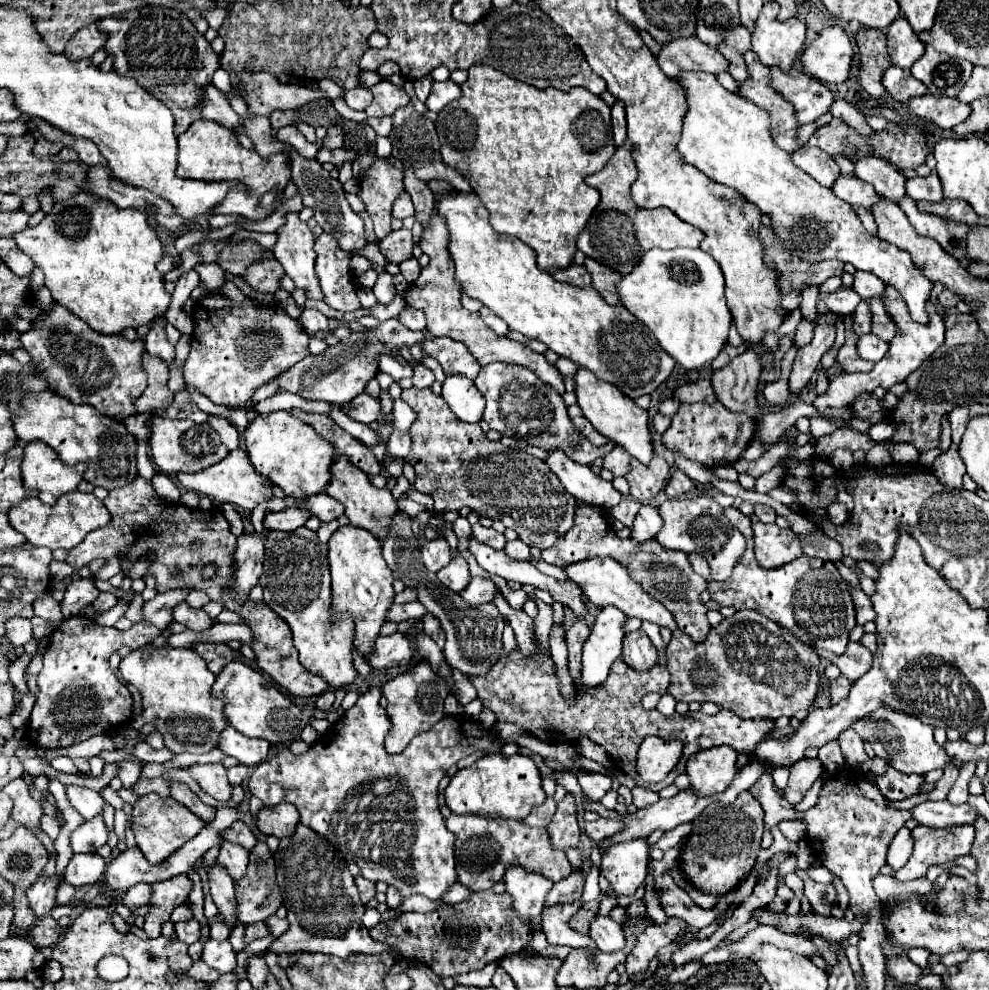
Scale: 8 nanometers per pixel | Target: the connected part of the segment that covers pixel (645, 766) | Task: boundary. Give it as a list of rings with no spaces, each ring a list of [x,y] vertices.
[[[646,737],[638,749],[638,775],[648,783],[660,783],[676,769],[682,757],[682,741]]]

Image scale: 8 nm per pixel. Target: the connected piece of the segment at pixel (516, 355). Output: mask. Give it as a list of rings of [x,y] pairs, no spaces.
[[[432,179],[428,183],[432,195],[434,195],[434,211],[432,211],[432,217],[430,217],[430,223],[428,227],[424,229],[422,233],[422,239],[420,241],[426,241],[422,243],[424,247],[424,253],[430,257],[430,265],[426,269],[422,269],[420,277],[410,285],[408,293],[406,293],[406,305],[414,307],[414,309],[422,309],[426,313],[426,329],[434,335],[434,337],[440,337],[440,335],[446,335],[446,337],[452,337],[454,341],[460,341],[464,343],[472,355],[478,359],[480,365],[488,365],[488,363],[494,363],[494,361],[502,361],[502,363],[512,363],[512,365],[522,365],[522,367],[528,367],[532,371],[536,371],[536,375],[552,385],[560,395],[564,393],[564,383],[562,383],[562,375],[558,373],[558,369],[554,365],[550,365],[544,355],[540,353],[534,353],[530,347],[522,345],[522,343],[516,343],[516,341],[506,341],[504,337],[496,335],[494,331],[490,331],[486,327],[486,323],[480,319],[478,313],[470,313],[468,309],[462,307],[460,303],[460,293],[462,289],[458,287],[458,281],[454,277],[454,261],[448,253],[448,229],[446,229],[446,221],[444,217],[438,213],[438,199],[440,195],[450,195],[452,191],[452,185],[446,183],[446,181],[436,181]]]

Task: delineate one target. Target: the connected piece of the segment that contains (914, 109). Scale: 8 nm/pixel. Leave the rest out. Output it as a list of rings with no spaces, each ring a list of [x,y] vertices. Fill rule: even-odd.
[[[930,93],[910,99],[908,109],[912,115],[930,121],[942,129],[952,129],[954,125],[962,123],[970,115],[970,105],[960,103],[958,99],[936,97]]]

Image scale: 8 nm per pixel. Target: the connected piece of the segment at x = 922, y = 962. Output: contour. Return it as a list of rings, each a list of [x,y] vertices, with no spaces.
[[[910,949],[908,951],[908,959],[922,969],[928,965],[928,957],[930,957],[930,953],[926,953],[926,949]]]

